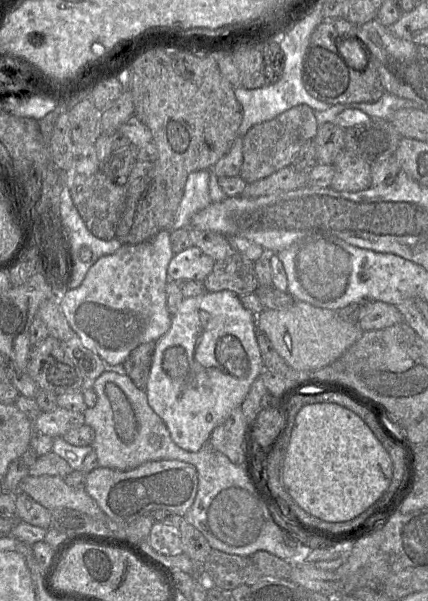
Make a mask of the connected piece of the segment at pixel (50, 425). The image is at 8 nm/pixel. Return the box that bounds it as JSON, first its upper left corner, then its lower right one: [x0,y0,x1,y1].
[33,407,84,437]

